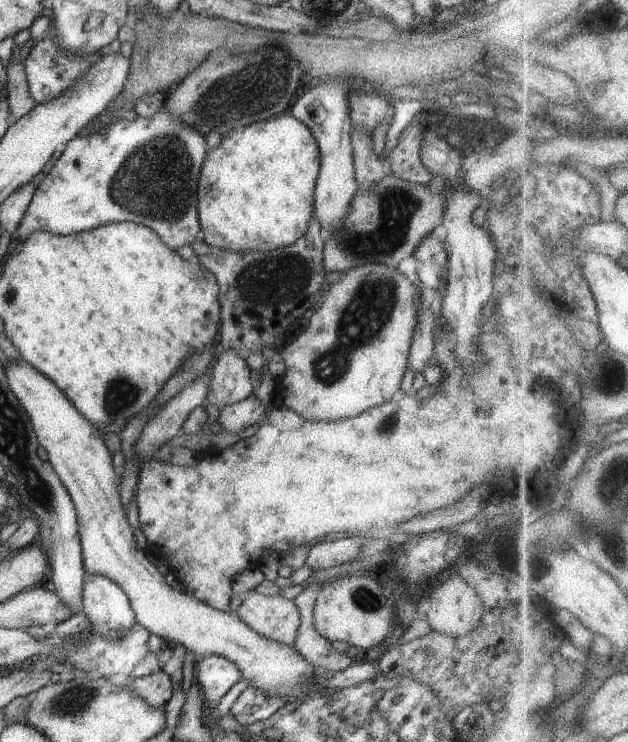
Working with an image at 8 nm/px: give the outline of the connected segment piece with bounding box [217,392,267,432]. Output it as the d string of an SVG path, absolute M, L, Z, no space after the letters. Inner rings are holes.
M252 392L247 399L225 406L219 412L217 422L222 432L242 432L242 430L256 424L266 411Z

